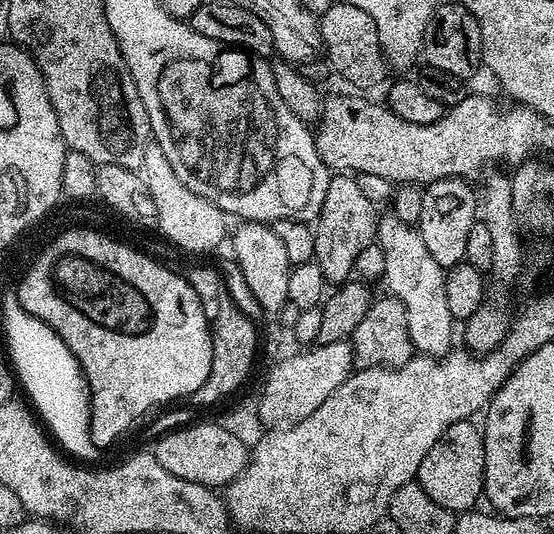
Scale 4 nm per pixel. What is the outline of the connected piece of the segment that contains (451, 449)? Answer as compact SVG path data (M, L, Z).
M464 419L458 423L452 423L447 430L441 434L439 441L431 445L427 457L417 470L415 480L435 501L435 505L443 505L443 509L454 513L464 513L474 510L477 502L482 502L485 489L485 436L476 422Z

